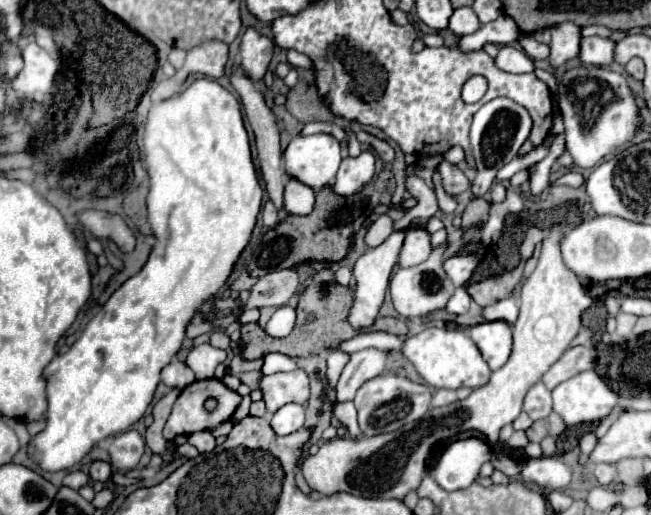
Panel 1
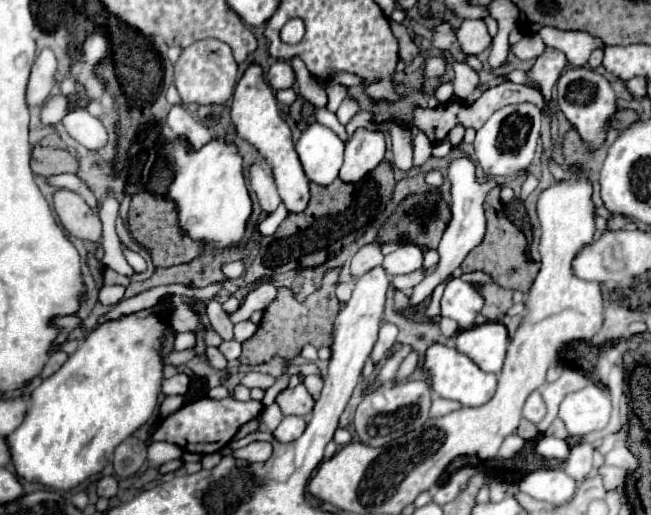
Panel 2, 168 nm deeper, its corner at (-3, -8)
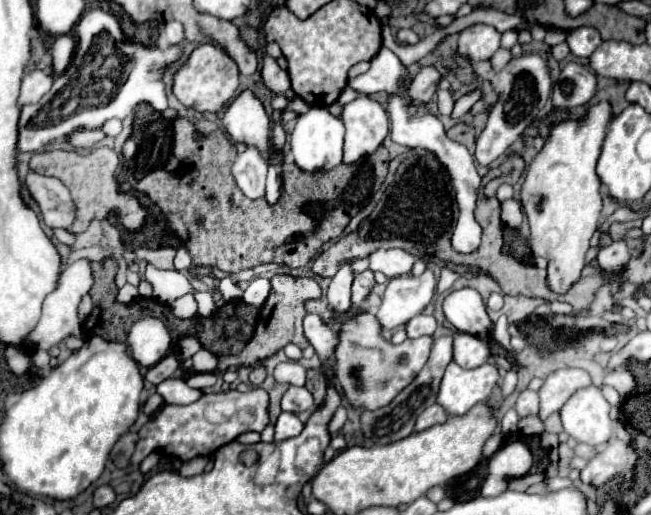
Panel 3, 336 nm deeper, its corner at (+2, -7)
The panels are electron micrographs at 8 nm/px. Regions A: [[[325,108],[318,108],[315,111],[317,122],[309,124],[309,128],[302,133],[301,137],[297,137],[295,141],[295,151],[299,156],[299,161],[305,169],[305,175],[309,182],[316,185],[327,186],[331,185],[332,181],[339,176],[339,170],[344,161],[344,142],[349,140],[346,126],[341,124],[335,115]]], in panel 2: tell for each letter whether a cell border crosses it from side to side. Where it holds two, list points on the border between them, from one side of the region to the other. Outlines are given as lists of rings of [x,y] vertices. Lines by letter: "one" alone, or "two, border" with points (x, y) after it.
A: two, border (317, 122), (330, 128), (344, 141)

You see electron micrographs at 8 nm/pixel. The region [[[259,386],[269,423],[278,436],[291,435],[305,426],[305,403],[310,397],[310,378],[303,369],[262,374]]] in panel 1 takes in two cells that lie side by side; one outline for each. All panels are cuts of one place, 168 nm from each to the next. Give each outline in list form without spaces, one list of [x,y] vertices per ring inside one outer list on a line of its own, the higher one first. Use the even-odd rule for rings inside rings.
[[[299,368],[287,373],[262,374],[259,386],[268,415],[287,403],[305,405],[310,397],[310,378]]]
[[[287,403],[269,415],[269,423],[278,436],[291,435],[305,426],[305,405]]]

